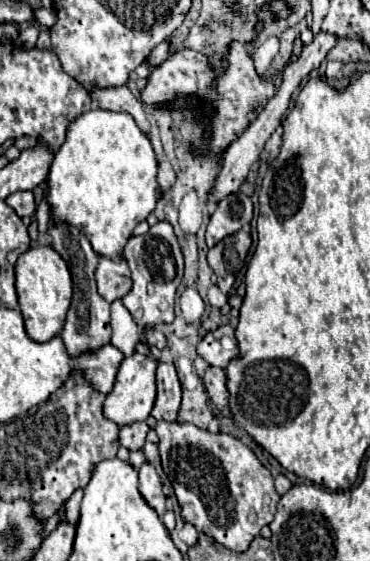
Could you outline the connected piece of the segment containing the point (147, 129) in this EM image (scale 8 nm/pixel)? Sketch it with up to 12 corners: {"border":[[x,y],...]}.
{"border":[[129,87],[95,89],[99,107],[129,113],[149,137],[151,123]]}

